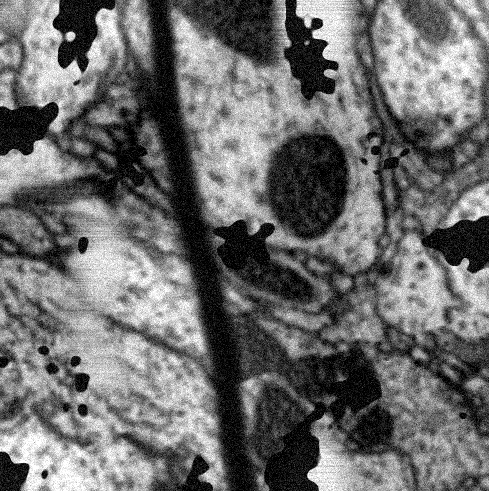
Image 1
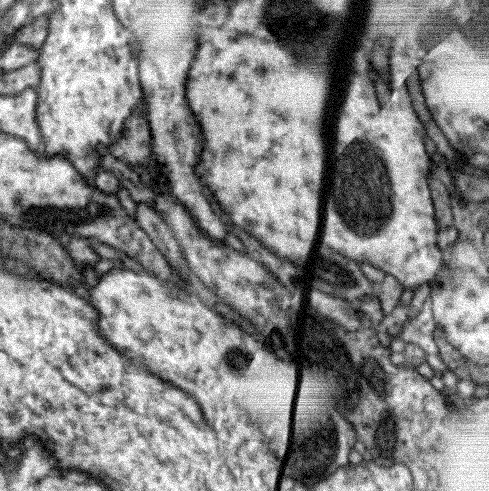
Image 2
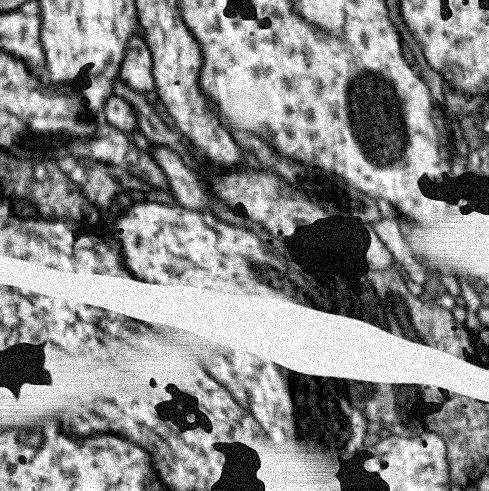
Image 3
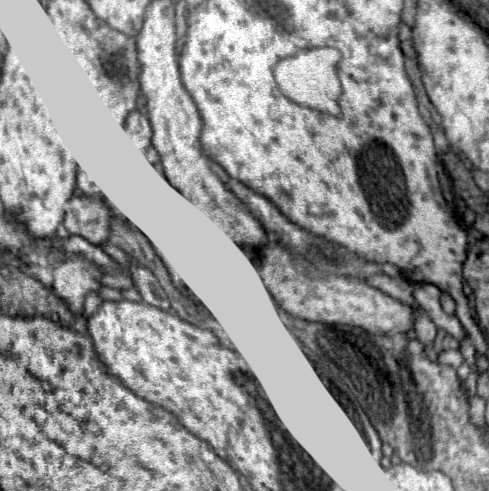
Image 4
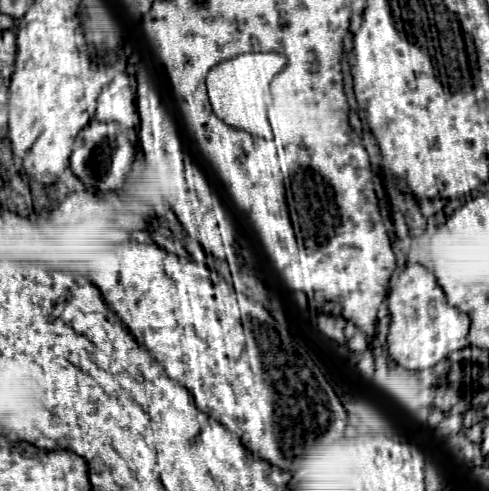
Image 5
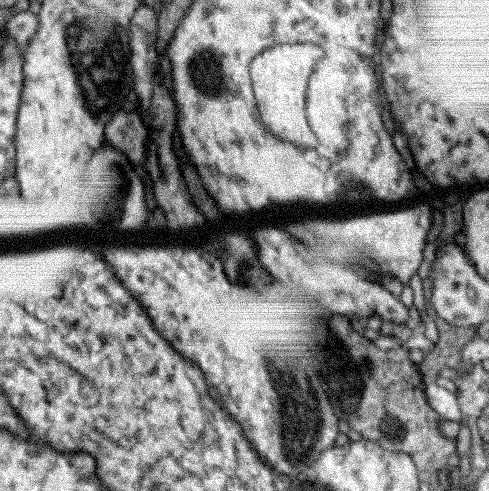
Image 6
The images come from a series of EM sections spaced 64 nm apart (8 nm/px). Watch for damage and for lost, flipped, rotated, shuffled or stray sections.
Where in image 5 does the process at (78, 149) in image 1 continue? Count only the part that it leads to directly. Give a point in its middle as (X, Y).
(102, 158)

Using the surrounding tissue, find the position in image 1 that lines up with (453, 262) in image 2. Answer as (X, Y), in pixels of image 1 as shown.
(400, 256)

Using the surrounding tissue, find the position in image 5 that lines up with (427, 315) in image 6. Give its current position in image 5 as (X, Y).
(382, 355)

